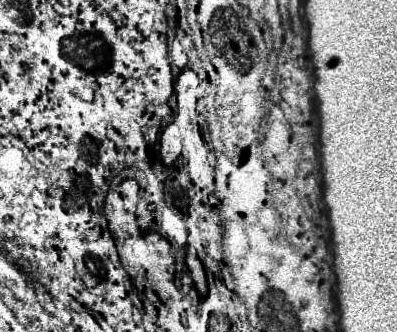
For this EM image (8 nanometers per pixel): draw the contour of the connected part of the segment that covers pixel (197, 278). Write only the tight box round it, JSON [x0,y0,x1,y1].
[186,247,208,297]

